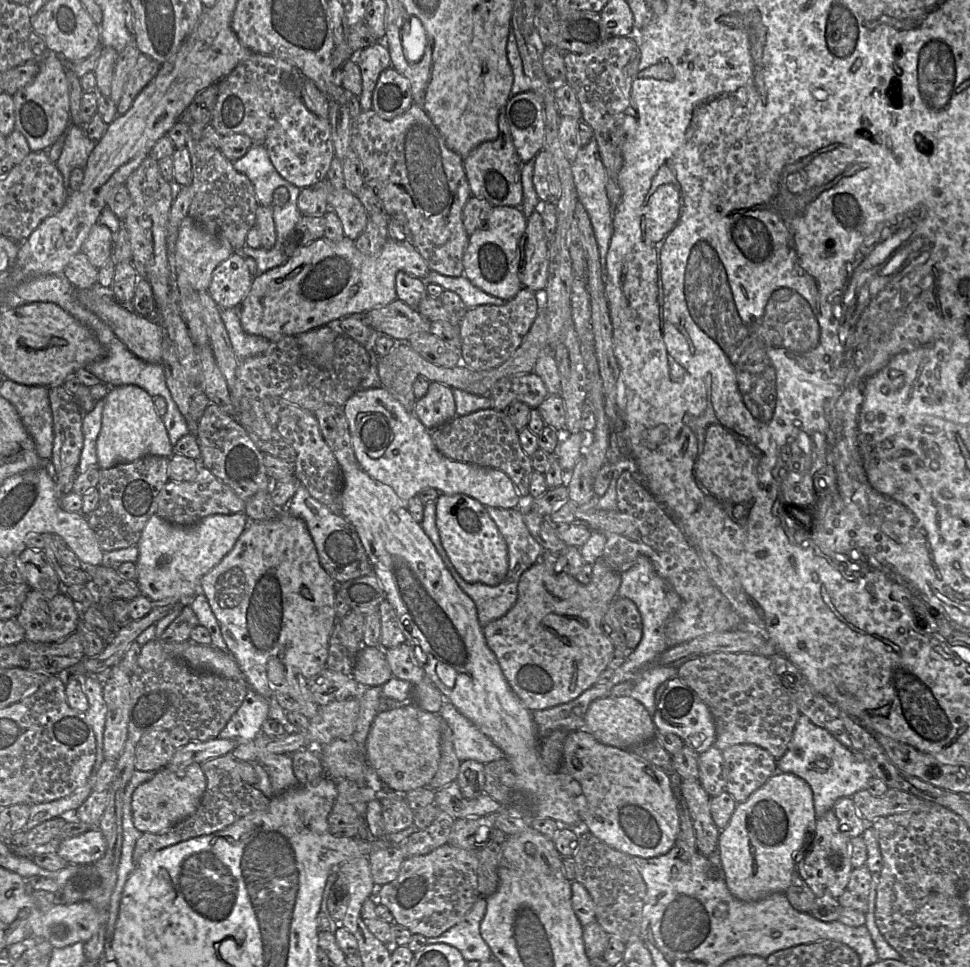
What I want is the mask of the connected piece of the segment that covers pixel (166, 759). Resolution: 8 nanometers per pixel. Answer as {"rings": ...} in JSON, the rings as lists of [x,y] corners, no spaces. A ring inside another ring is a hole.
{"rings":[[[152,730],[146,733],[136,745],[135,770],[158,772],[168,765],[175,751],[170,742],[169,731]]]}

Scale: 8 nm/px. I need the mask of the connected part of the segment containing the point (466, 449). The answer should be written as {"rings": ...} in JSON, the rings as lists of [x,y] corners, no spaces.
{"rings":[[[489,408],[463,416],[455,416],[446,424],[430,432],[436,448],[445,457],[453,461],[502,470],[512,480],[522,497],[530,496],[530,477],[534,471],[532,460],[522,449],[519,431],[506,411]]]}

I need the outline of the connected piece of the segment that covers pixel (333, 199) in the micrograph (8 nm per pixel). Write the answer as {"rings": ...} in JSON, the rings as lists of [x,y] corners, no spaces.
{"rings":[[[327,178],[317,183],[314,188],[324,192],[329,209],[341,221],[345,237],[355,241],[368,222],[368,214],[357,196],[346,187],[335,189]]]}

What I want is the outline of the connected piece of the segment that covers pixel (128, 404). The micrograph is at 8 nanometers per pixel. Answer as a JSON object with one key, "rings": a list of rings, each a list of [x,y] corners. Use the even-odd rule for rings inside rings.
{"rings":[[[124,385],[109,388],[104,398],[101,430],[96,441],[97,464],[108,469],[147,456],[170,458],[174,451],[167,430],[156,411],[153,398],[142,388]]]}

